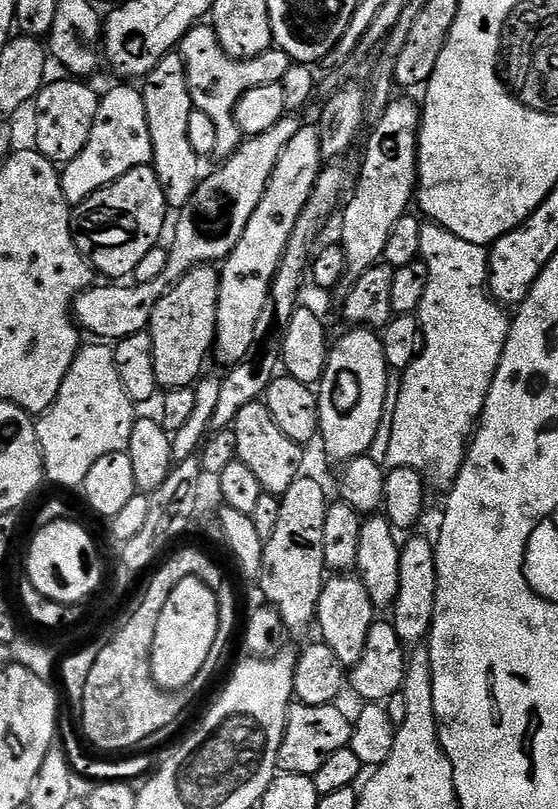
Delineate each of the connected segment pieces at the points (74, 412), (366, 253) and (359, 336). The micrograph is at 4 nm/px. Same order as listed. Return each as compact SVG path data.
M85 343L74 358L58 398L43 416L36 420L36 433L44 455L47 483L60 488L79 489L94 462L106 454L127 452L130 434L138 419L137 405L126 394L118 378L115 351L107 343Z
M393 99L382 115L375 117L376 125L372 128L372 133L368 136L368 149L362 155L360 166L360 179L356 181L354 191L350 199L343 205L340 220L340 236L338 243L344 248L346 262L348 263L348 273L344 276L344 284L350 286L366 270L370 270L375 264L381 263L386 250L386 241L390 238L390 230L394 230L394 225L398 218L402 218L409 211L408 203L413 203L418 192L418 165L420 163L420 122L422 119L421 109L412 100Z
M353 327L340 341L331 345L328 365L318 385L320 398L320 435L324 452L332 460L347 462L369 455L378 434L388 397L390 369L382 350L380 336L371 328Z

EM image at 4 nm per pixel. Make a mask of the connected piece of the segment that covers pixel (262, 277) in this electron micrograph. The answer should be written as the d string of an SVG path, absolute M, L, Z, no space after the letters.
M301 126L298 134L284 144L282 154L278 154L278 166L270 174L266 194L258 202L258 210L250 214L238 246L222 261L220 273L220 290L218 292L218 322L216 323L216 342L214 356L231 366L247 361L253 351L264 308L268 297L272 295L272 283L278 266L286 254L290 234L298 223L298 214L310 202L314 182L320 176L322 161L325 159L320 149L319 127Z

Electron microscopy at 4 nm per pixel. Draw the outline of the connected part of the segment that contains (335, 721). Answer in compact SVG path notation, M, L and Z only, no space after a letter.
M299 702L293 703L288 710L288 721L282 738L282 746L278 750L277 769L281 773L289 772L299 776L313 776L330 754L349 747L352 742L353 721L350 716L336 704L322 706L306 706Z

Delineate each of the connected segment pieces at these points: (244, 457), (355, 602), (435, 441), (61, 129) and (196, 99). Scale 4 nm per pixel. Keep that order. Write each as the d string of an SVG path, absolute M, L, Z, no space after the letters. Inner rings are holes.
M255 400L250 402L250 406L238 410L238 418L234 418L231 430L234 438L238 438L237 461L250 468L265 493L281 497L286 490L290 490L290 486L294 486L294 482L302 474L300 463L304 460L305 449L282 434L267 404Z
M336 574L325 579L314 624L317 629L320 627L319 639L334 650L338 662L342 662L346 670L351 670L362 658L362 652L366 650L366 634L370 634L370 626L377 616L377 609L370 602L370 594L366 594L366 586L355 575Z
M422 223L420 255L428 265L426 298L420 303L420 324L424 328L424 349L420 357L400 376L398 407L394 410L394 427L390 430L390 464L392 468L412 468L429 485L451 489L464 465L470 437L484 413L486 398L494 382L494 374L502 362L510 331L510 316L493 300L488 287L488 258L485 245L466 242L458 234L450 234L441 224Z
M64 78L45 83L34 101L36 108L35 151L57 166L69 164L86 146L90 130L94 130L94 118L98 114L101 93L91 88L91 83L80 78Z
M204 22L197 24L184 35L178 45L178 51L186 66L193 109L209 116L218 129L215 155L220 158L233 156L246 139L236 121L236 107L242 94L246 94L246 90L254 86L281 83L294 61L275 46L249 60L236 60L233 56L228 56L226 50L222 50L215 30Z

